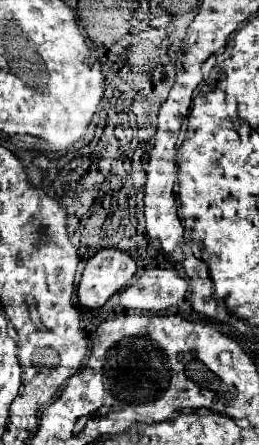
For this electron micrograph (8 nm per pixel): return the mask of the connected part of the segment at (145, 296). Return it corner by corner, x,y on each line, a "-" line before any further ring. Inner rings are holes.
147,269
121,291
121,305
125,309
159,313
175,307
187,291
187,281
175,269

